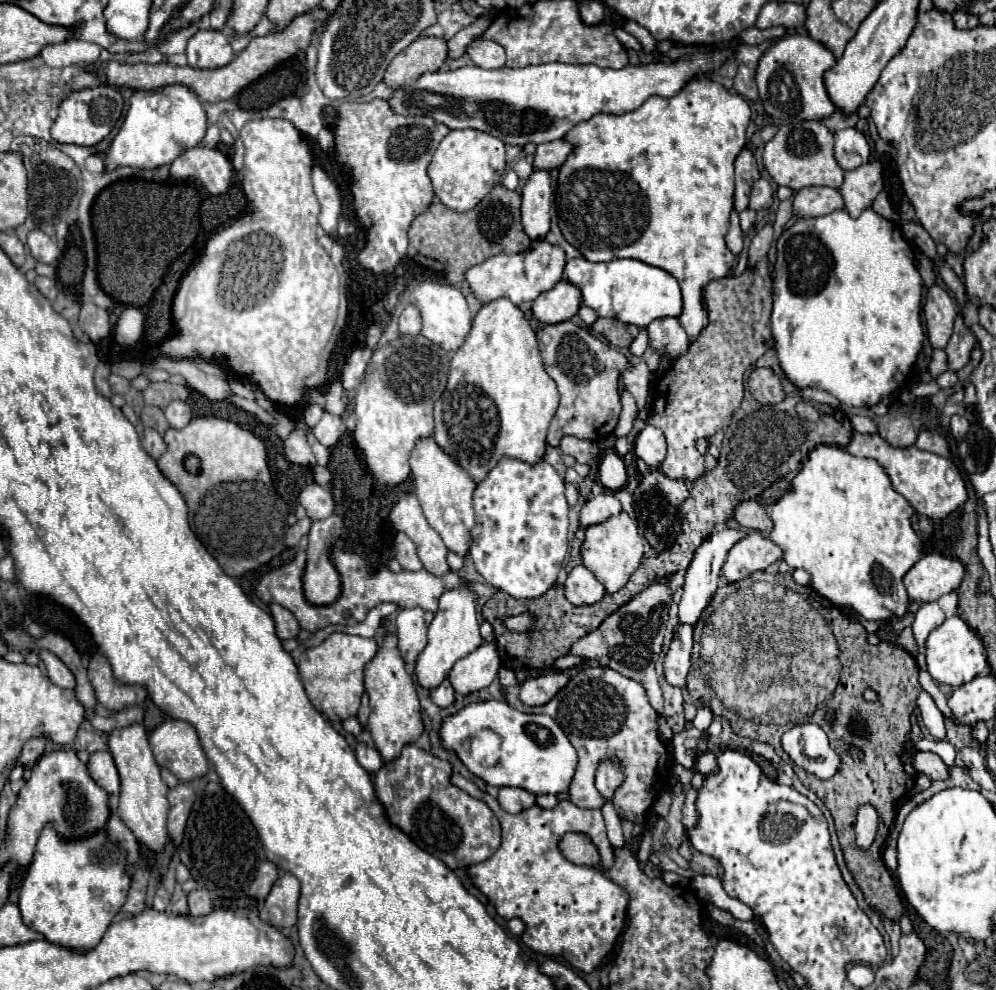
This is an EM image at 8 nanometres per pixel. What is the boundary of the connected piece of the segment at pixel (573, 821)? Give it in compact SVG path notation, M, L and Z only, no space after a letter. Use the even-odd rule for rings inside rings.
M460 773L452 775L452 783L460 789L464 789L468 795L482 799L498 817L502 825L502 845L500 849L486 861L476 863L468 869L468 875L472 883L490 899L490 903L496 907L498 915L504 919L520 917L526 923L526 931L522 935L522 941L536 953L542 955L560 955L564 957L572 967L592 973L598 963L614 949L618 935L622 933L622 927L627 918L628 893L612 883L602 871L594 867L582 867L566 861L558 849L558 841L564 833L568 831L580 831L594 835L594 843L600 849L602 865L612 867L614 863L614 849L606 837L606 827L604 827L604 817L600 815L598 809L580 809L570 801L560 801L554 809L542 809L538 805L524 809L520 813L508 813L504 811L494 797L490 797L486 791L480 791L472 781L464 779Z

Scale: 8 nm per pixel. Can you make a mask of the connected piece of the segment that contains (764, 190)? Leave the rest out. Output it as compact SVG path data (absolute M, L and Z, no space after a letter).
M758 179L752 187L752 193L750 193L750 209L754 211L762 211L762 209L768 209L772 205L772 187L766 179Z

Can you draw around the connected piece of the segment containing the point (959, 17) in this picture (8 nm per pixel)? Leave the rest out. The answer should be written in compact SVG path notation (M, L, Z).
M956 11L952 17L954 17L954 23L956 23L958 29L974 29L974 27L980 25L978 17L970 15L968 11Z

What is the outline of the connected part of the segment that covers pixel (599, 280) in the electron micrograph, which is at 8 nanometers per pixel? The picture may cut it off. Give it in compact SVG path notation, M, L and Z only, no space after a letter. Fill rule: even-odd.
M578 257L578 259L566 261L564 273L566 273L566 281L570 281L572 285L576 285L580 289L582 305L592 307L598 313L598 317L612 317L622 323L648 327L648 323L652 323L652 319L668 317L668 315L678 317L682 311L682 295L680 295L680 287L676 283L676 279L670 273L666 273L664 269L652 267L638 259L612 259L608 263L592 263L584 257Z

